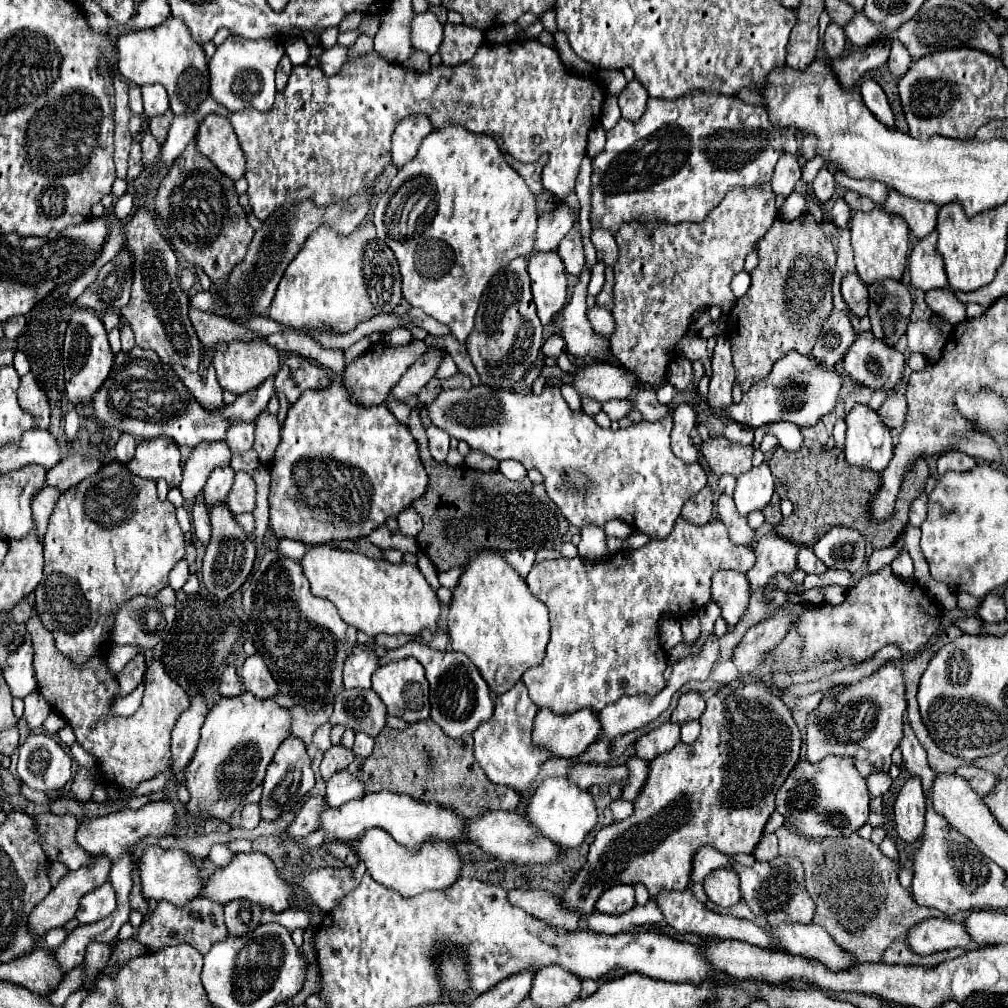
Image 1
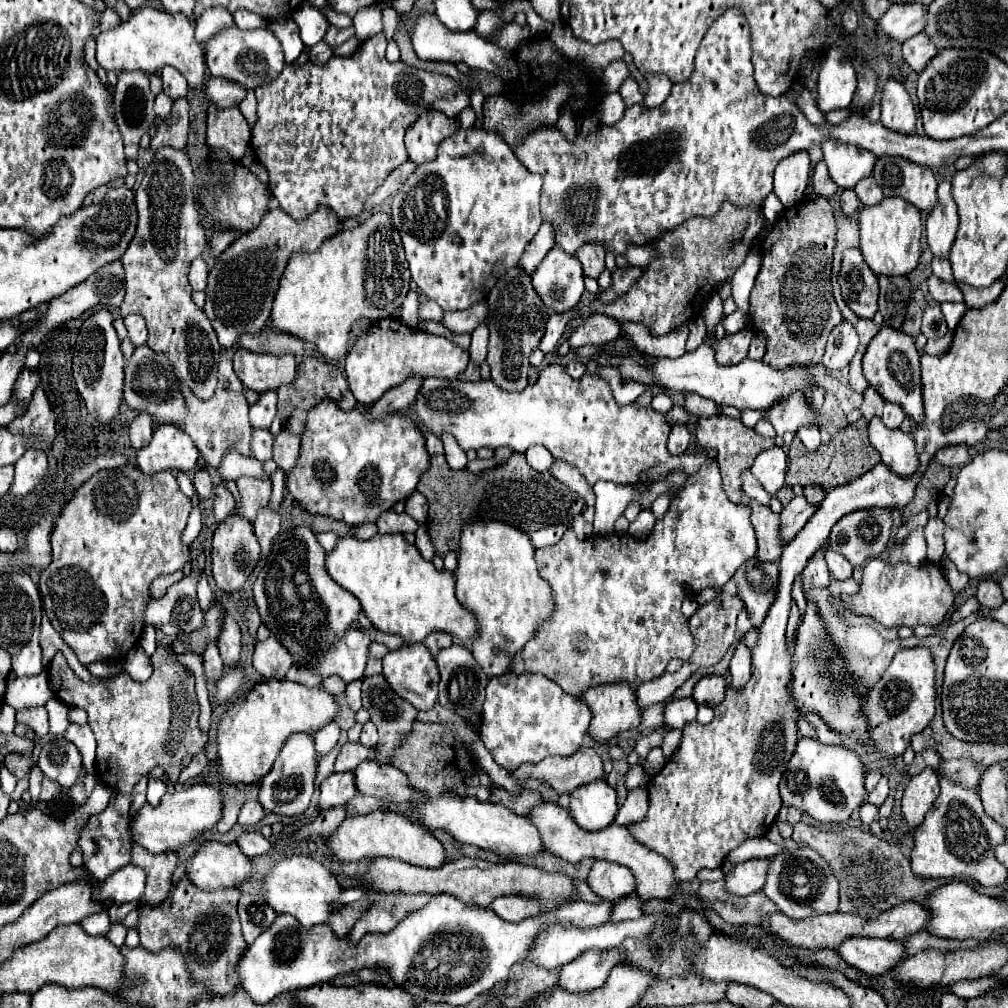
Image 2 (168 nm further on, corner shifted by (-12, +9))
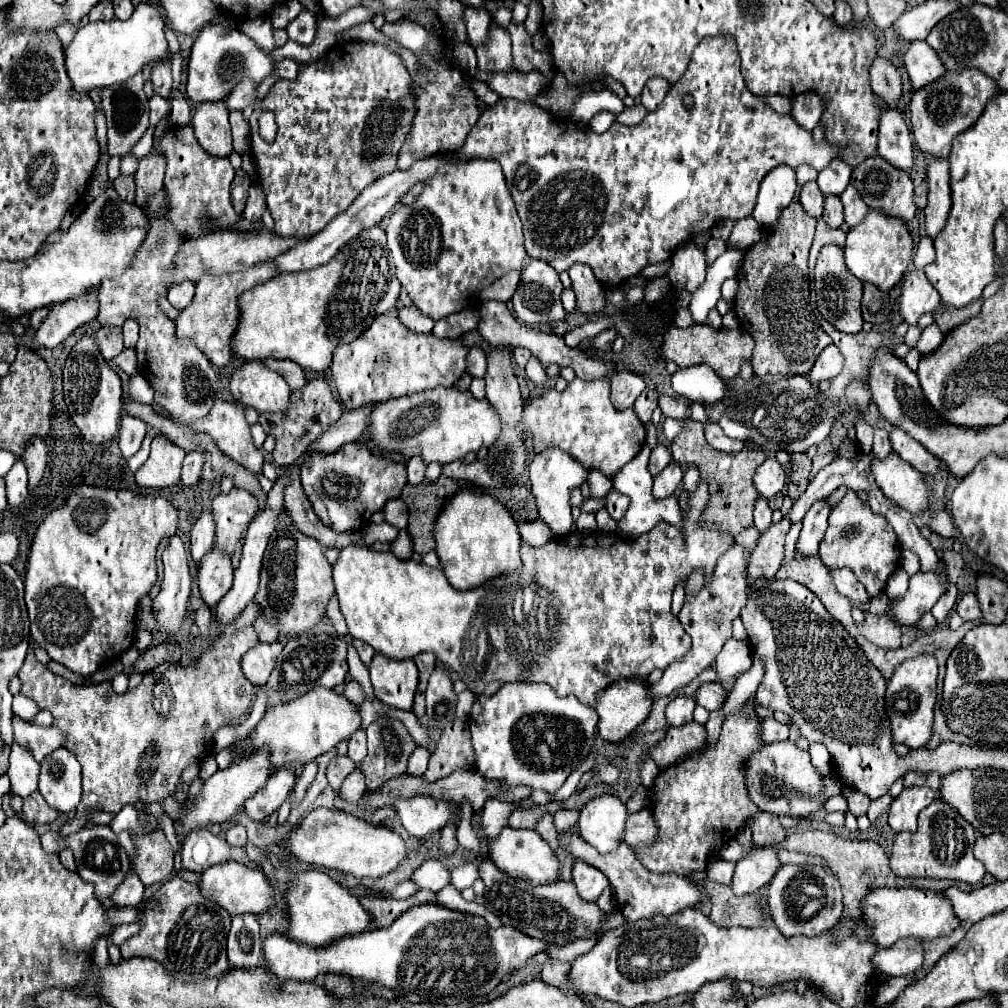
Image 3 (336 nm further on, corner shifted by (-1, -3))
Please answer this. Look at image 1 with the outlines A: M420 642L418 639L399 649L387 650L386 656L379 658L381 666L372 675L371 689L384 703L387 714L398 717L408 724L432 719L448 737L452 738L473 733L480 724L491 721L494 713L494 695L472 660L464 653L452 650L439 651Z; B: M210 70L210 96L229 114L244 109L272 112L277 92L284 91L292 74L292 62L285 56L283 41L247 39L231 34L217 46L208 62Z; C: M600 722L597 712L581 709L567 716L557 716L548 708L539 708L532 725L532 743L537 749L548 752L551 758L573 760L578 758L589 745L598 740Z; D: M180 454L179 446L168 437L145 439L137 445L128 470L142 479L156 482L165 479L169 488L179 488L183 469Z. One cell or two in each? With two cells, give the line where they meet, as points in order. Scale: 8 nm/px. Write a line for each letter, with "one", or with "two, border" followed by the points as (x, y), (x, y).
A: two, border (381, 665), (402, 657), (415, 658), (421, 664), (428, 684), (430, 718)
B: two, border (285, 56), (278, 63), (274, 75), (277, 91)
C: one
D: one

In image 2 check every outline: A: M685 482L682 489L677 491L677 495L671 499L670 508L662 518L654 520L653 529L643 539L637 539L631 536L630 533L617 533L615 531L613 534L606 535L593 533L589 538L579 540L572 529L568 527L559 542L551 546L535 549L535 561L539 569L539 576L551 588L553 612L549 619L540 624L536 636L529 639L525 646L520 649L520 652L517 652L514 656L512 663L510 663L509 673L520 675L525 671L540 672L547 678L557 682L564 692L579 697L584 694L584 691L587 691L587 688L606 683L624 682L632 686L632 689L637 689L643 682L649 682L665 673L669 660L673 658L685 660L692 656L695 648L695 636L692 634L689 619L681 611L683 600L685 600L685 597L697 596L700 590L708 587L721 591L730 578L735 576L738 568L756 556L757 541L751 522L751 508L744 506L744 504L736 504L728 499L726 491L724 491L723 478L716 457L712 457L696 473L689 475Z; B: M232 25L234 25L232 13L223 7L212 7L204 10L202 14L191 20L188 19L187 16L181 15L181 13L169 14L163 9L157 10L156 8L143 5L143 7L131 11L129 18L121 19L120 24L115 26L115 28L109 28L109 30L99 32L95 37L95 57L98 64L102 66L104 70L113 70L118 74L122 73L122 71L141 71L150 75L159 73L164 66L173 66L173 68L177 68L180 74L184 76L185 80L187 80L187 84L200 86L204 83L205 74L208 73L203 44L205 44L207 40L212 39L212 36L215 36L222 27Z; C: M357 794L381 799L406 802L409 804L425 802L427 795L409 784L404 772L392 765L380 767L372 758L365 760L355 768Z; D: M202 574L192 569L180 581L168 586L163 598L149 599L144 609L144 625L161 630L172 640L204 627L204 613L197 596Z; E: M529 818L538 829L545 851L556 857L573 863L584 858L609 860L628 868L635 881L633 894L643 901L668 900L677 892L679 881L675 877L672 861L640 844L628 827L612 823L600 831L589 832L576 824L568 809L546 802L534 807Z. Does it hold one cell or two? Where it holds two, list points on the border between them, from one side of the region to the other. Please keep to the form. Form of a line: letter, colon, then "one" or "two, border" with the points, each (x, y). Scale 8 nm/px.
A: one
B: two, border (192, 20), (193, 37), (202, 44)
C: one
D: one
E: one

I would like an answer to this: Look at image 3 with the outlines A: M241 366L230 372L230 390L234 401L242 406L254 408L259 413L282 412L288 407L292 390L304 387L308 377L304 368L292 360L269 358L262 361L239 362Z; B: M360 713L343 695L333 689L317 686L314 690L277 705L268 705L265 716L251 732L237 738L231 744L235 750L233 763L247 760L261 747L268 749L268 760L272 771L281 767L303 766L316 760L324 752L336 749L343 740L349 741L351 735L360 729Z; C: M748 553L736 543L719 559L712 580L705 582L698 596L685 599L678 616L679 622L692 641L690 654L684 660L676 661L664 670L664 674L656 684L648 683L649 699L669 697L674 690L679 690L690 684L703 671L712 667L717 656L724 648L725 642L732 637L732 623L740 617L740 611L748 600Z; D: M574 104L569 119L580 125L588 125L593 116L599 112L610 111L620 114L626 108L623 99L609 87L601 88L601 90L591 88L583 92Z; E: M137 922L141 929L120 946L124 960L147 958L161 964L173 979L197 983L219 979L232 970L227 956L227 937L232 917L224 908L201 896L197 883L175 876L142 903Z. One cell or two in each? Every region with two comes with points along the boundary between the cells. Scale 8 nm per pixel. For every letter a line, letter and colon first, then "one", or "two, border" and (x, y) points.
A: two, border (262, 361), (268, 368), (276, 371), (292, 389)
B: one
C: one
D: one
E: one

